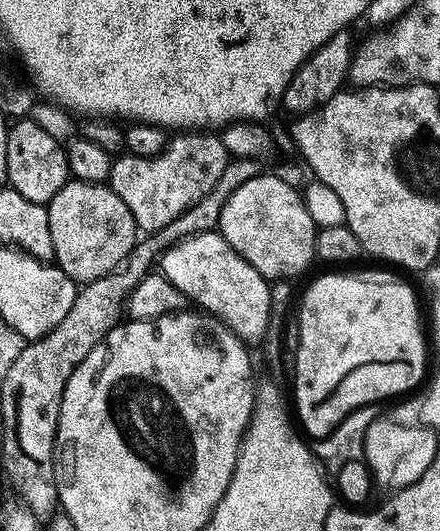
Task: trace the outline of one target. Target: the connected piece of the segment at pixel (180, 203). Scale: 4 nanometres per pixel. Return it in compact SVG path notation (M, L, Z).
M191 128L176 134L179 135L172 137L159 154L143 158L127 152L124 158L116 157L112 161L109 185L125 200L125 208L133 212L140 231L154 232L177 220L181 212L193 208L201 196L211 191L227 167L229 155L218 133Z

